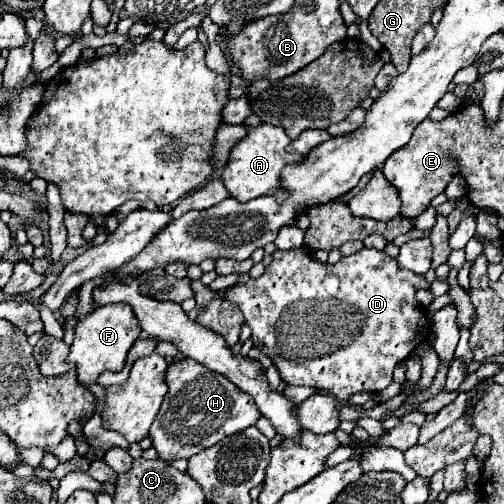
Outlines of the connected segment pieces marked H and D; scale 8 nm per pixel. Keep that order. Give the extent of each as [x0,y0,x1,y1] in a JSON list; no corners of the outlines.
[[150,358,260,462],[226,248,428,402]]

